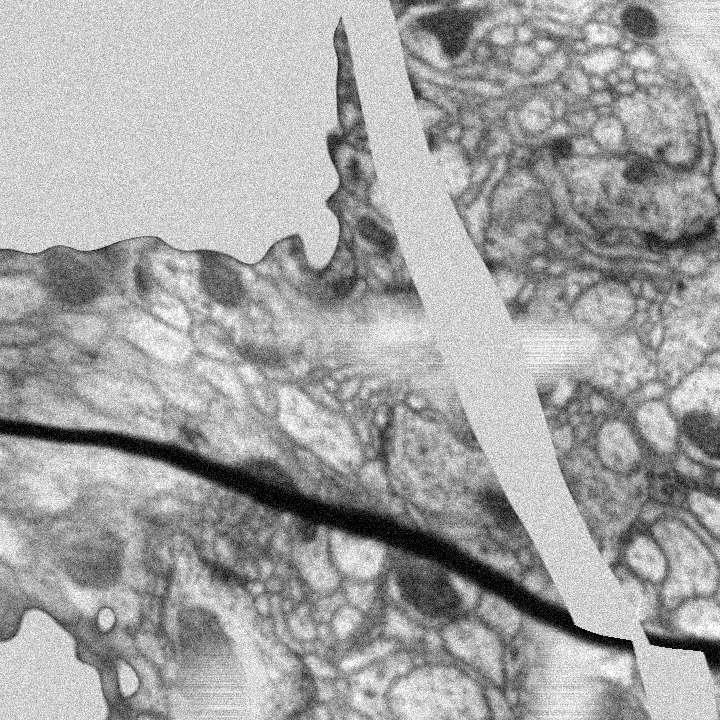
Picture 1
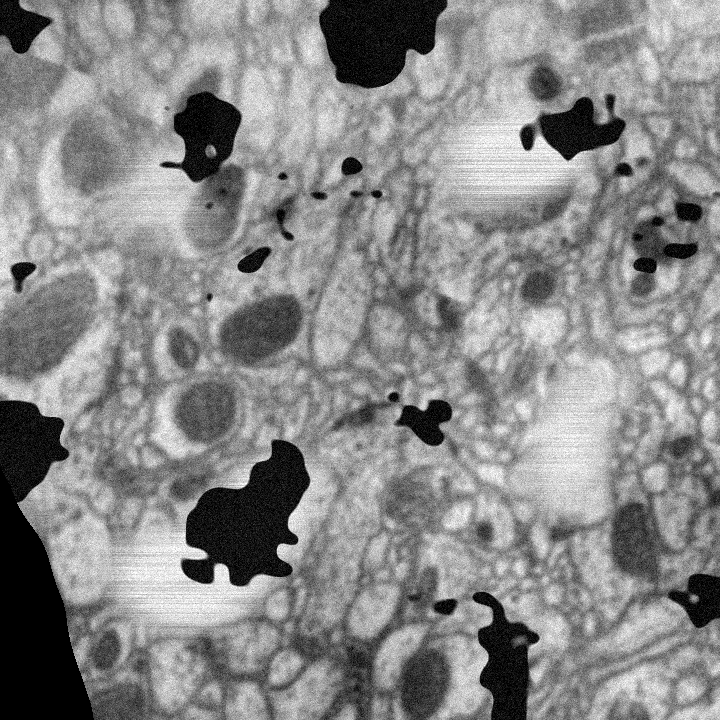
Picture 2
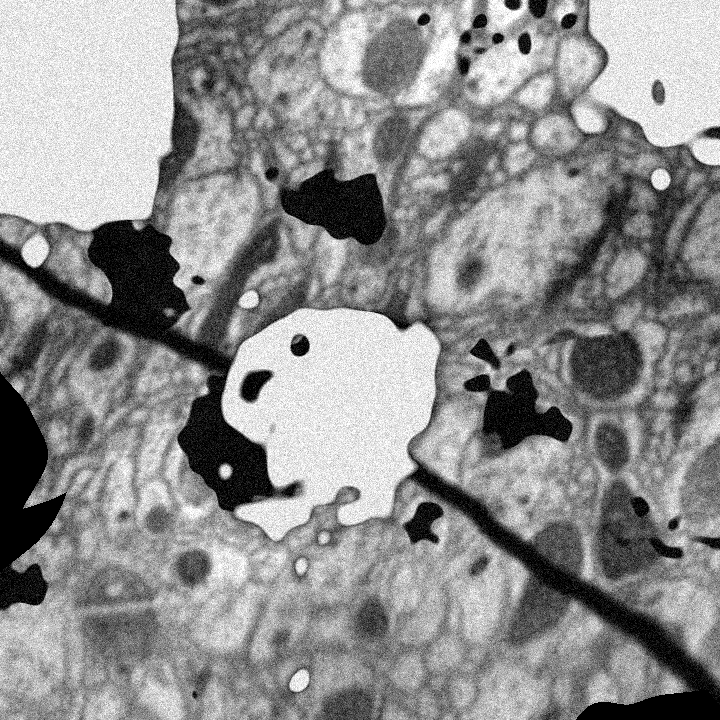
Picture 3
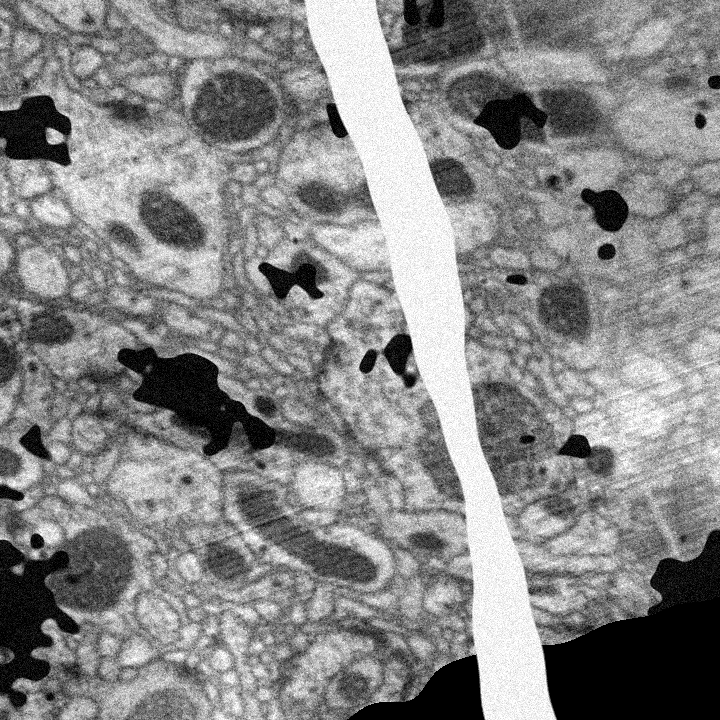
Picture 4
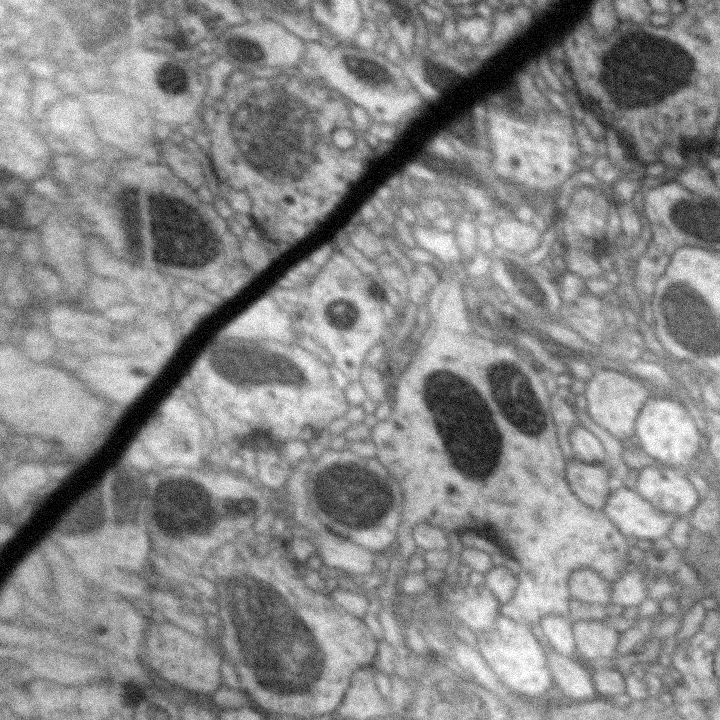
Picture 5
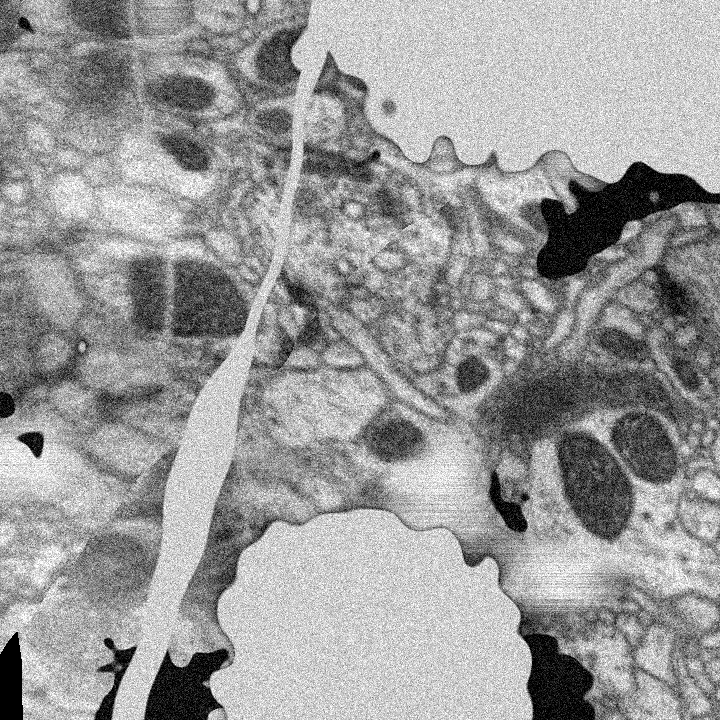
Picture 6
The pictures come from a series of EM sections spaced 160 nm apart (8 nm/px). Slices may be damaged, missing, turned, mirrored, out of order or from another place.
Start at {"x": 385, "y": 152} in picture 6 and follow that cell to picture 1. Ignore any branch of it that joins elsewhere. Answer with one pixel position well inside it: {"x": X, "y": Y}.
{"x": 447, "y": 170}

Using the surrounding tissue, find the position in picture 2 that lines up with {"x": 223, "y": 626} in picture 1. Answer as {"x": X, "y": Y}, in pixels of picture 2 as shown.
{"x": 84, "y": 316}

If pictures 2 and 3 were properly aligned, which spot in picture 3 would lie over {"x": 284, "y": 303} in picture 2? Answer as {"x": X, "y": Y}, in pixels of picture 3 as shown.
{"x": 499, "y": 459}

